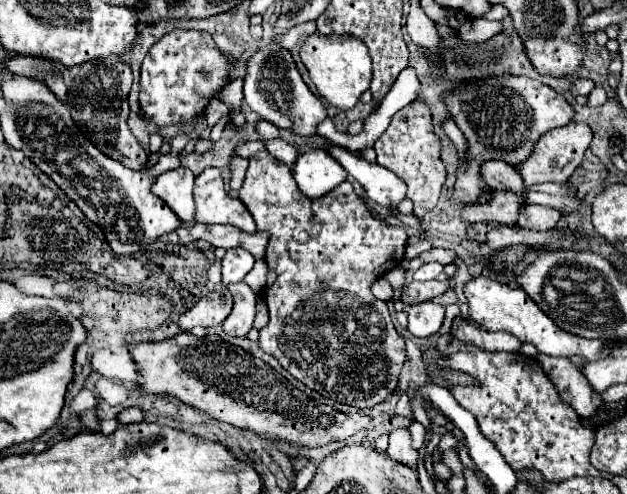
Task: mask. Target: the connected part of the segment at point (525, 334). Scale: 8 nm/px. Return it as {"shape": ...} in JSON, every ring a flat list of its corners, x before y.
{"shape":[[477,276,477,278,471,278,463,286,463,294,465,294,467,304,469,304,469,318,477,326,481,326,483,330,489,330,489,332,497,332,497,330,509,332,515,338,519,338,519,342,531,342,541,354,563,356,563,358,569,358,573,354,581,354,589,362,595,362,595,360,605,358,611,352,611,344,605,340,587,340,581,336,565,334,561,328,555,326,555,322,549,316,545,316,537,308,537,304,521,288,501,284,497,280,487,278,487,276]]}

